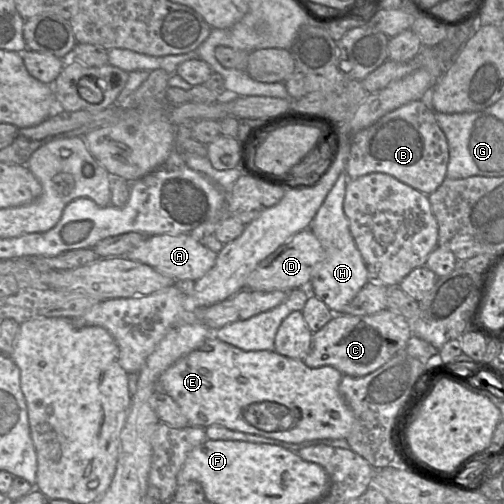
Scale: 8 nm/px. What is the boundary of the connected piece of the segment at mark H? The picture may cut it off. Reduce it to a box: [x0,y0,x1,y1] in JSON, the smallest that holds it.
[307,171,369,314]

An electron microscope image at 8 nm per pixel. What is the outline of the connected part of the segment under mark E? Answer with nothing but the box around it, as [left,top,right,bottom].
[158,338,353,443]

